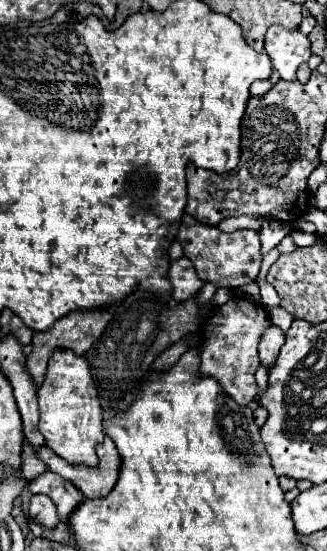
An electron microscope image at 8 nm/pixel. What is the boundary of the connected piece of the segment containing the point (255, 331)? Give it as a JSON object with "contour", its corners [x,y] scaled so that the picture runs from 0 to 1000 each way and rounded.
{"contour":[[[709,539],[697,550],[661,561],[642,604],[624,604],[624,619],[612,626],[612,681],[661,688],[685,713],[703,717],[728,735],[758,735],[783,721],[777,677],[795,662],[789,623],[820,586],[820,568],[795,550],[752,539]]]}

